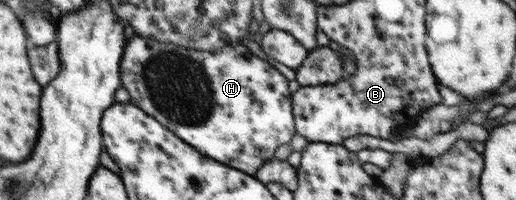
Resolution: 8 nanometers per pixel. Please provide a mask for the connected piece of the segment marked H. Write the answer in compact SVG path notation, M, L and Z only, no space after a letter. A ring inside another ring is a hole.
M134 35L127 40L122 58L120 77L122 87L129 91L130 102L154 116L197 152L221 164L253 177L259 167L274 159L275 150L289 143L296 133L287 78L270 63L251 53L243 42L209 52Z

